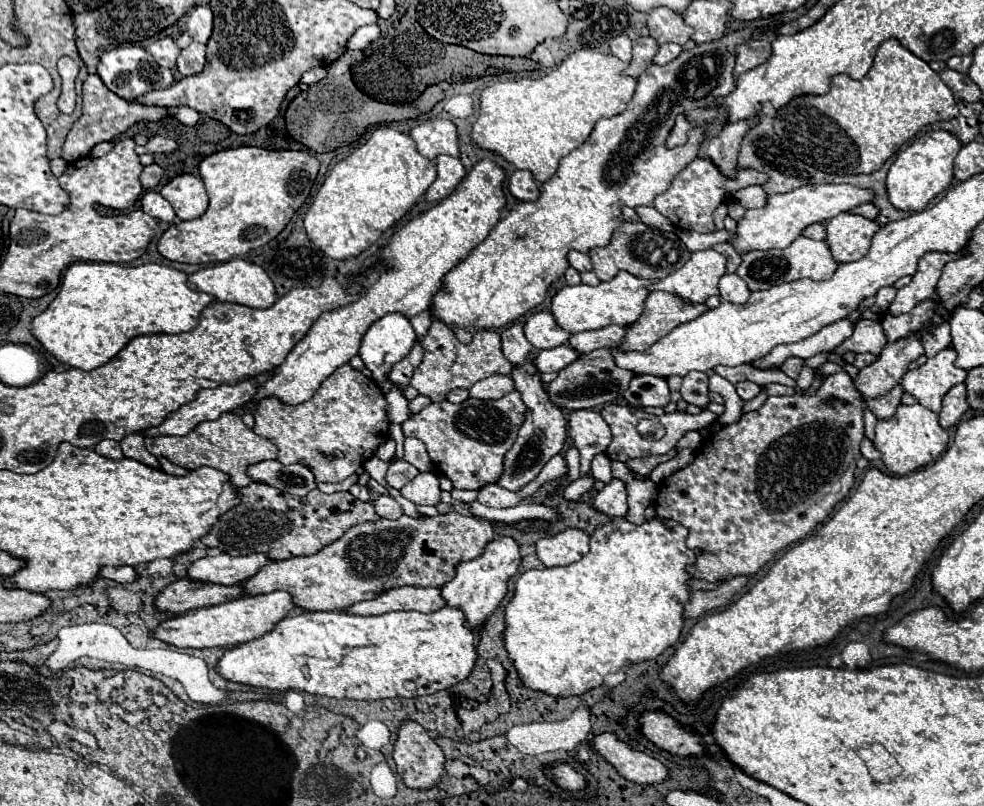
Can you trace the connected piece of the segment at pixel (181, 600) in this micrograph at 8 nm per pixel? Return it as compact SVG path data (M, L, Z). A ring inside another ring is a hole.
M189 578L177 580L169 584L159 596L157 606L171 614L185 614L189 610L215 606L227 600L235 600L243 596L243 586L221 586L213 582L193 582Z

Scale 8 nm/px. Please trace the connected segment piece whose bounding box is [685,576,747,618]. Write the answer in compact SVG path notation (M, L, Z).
M733 576L725 580L717 590L697 590L691 594L689 604L685 606L685 618L701 618L707 612L713 612L717 608L725 608L731 598L747 584L747 576Z

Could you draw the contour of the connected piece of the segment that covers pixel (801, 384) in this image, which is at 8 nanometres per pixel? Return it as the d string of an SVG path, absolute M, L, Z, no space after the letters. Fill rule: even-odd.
M803 366L803 370L801 370L799 374L799 378L797 378L797 392L799 390L805 390L805 388L809 388L811 384L813 384L813 380L816 377L815 370L813 368L809 368L809 366Z

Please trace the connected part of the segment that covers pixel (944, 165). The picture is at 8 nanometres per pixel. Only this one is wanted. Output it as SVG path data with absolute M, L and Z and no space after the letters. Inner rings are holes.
M929 130L913 144L909 144L889 168L887 190L891 204L899 210L923 210L933 196L949 188L953 180L953 160L961 146L961 140L947 130Z

